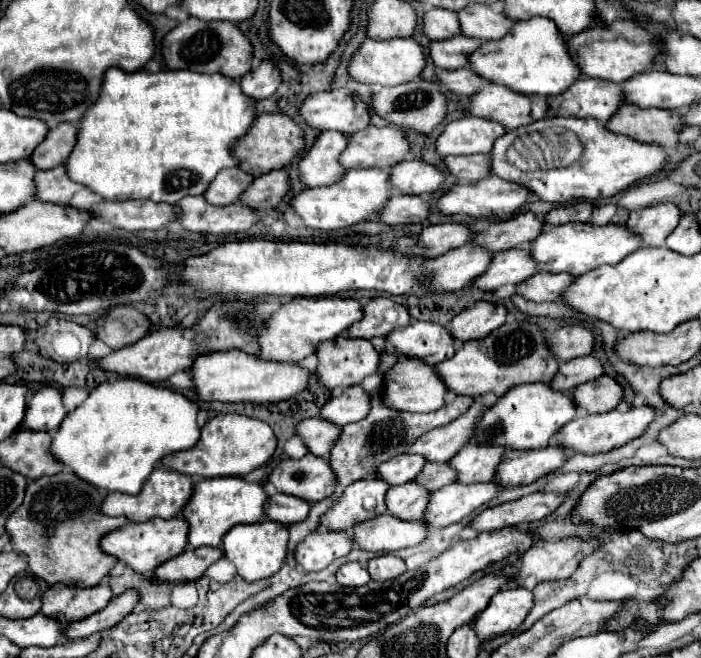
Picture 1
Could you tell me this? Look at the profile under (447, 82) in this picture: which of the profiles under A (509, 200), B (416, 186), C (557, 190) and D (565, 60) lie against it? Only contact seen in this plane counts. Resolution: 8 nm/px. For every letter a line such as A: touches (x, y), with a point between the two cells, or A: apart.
A: apart
B: apart
C: apart
D: touches (479, 74)

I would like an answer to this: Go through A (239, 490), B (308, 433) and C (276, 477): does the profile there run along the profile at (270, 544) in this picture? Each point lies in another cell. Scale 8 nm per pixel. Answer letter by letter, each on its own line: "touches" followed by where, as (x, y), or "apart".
A: touches (238, 524)
B: apart
C: apart

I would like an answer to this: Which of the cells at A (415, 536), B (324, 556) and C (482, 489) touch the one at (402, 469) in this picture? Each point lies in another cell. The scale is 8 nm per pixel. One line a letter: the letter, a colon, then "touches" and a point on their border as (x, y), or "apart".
A: apart
B: apart
C: apart

